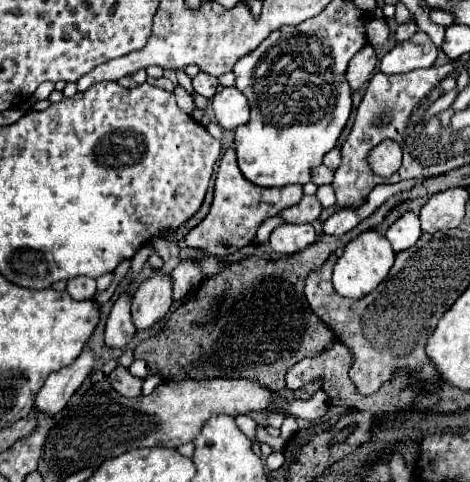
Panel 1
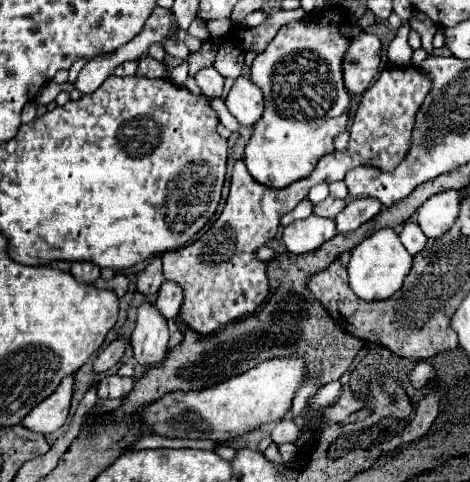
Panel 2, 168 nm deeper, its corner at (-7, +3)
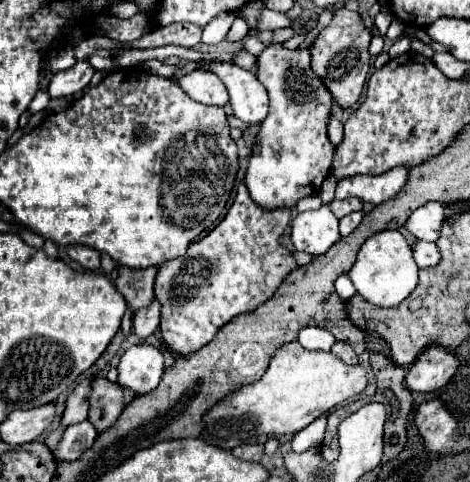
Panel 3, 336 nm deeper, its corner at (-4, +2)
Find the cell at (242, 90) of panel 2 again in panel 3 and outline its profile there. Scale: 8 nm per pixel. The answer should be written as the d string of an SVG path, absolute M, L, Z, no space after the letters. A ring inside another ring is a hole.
M207 61L199 65L205 71L213 71L229 89L233 113L247 123L261 123L269 111L269 97L253 71L245 71L229 63Z

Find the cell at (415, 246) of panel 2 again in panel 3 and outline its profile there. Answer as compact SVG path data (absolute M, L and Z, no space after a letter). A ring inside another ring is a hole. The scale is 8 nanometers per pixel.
M417 241L413 245L413 257L419 267L437 265L441 261L441 253L437 249L437 243L425 243L425 241Z

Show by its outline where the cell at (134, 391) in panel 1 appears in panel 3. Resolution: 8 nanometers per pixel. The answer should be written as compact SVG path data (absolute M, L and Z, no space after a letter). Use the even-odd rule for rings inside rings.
M93 379L91 381L91 393L89 393L89 421L97 429L97 433L103 433L109 429L117 417L121 415L125 403L123 403L123 389L117 383L111 383L107 379Z

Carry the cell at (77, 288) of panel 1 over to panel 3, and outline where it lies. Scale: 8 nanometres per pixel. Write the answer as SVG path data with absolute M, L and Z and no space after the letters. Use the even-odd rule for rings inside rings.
M69 245L67 253L75 263L79 263L85 269L91 269L91 271L99 271L101 269L99 251L97 249L89 249L87 245Z

